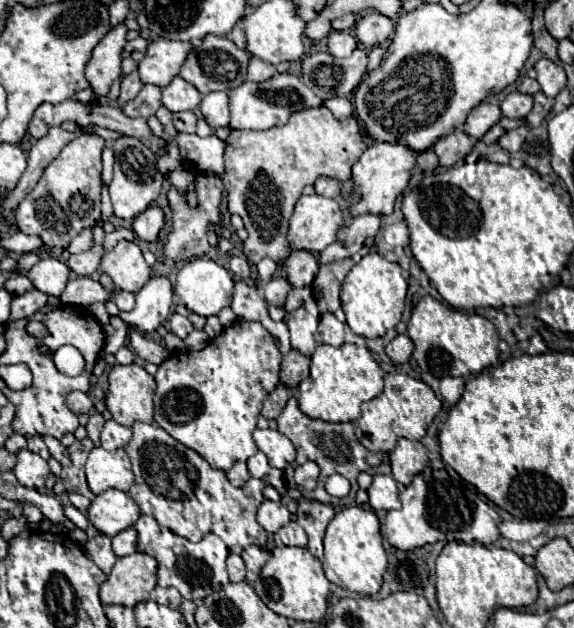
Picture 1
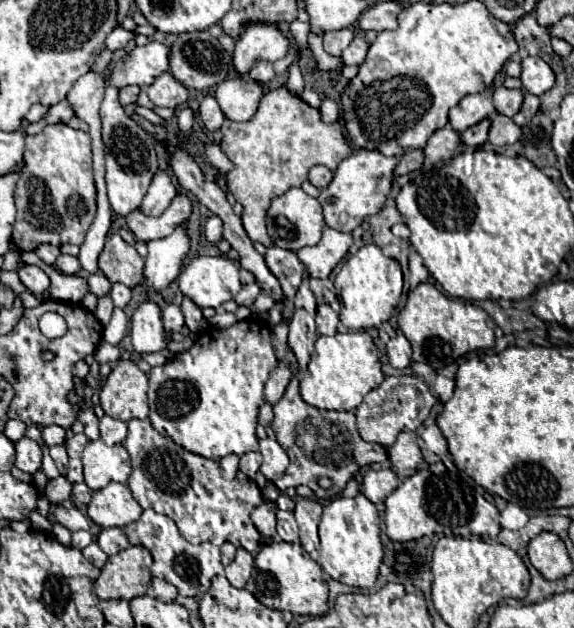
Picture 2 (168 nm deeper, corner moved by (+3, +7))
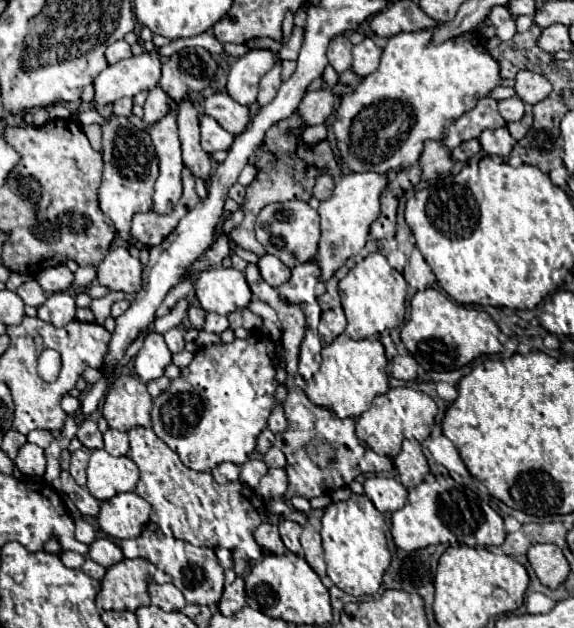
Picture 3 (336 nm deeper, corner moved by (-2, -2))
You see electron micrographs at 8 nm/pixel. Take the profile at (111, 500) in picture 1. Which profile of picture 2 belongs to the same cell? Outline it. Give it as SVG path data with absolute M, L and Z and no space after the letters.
M111 482L105 488L93 492L93 500L87 506L89 518L101 528L125 528L141 516L143 508L131 496L131 490L125 484Z

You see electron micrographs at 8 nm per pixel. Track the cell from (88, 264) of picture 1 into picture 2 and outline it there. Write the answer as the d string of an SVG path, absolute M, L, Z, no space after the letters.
M61 254L55 264L57 264L57 268L59 268L61 272L65 272L65 274L77 274L77 272L81 270L79 258L77 258L77 256L69 256L69 254Z

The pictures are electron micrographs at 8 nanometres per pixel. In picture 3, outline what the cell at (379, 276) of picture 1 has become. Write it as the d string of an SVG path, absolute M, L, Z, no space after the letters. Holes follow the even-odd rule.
M378 251L370 253L358 265L354 265L354 262L348 259L344 268L338 269L333 277L336 277L338 281L340 279L338 289L340 289L342 305L339 303L338 297L338 307L342 309L340 317L348 319L346 333L352 339L372 337L372 335L382 333L386 329L394 329L394 327L398 327L404 321L404 313L406 313L406 287L408 285L406 285L402 273L398 273L396 269L392 269L388 265L388 261L386 261L386 257L382 253L378 253ZM349 269L350 271L348 271ZM347 272L348 275L346 275ZM345 275L346 277L344 277ZM341 276L344 279L340 279ZM342 307L344 307L344 311Z

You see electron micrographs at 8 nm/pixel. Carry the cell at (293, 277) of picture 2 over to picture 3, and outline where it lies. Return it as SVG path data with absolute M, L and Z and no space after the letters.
M262 255L256 265L260 269L262 279L272 287L278 287L286 283L286 279L290 279L290 269L274 255Z

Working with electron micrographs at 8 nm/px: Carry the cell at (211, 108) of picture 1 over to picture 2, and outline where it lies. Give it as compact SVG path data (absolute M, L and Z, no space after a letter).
M211 94L203 98L203 102L201 102L201 106L199 106L199 116L201 116L201 120L203 120L203 126L205 126L209 132L217 130L217 128L223 124L223 120L225 120L225 114L221 112L217 100L215 100Z

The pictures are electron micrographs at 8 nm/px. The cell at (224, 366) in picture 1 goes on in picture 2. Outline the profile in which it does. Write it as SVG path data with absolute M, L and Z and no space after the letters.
M261 319L241 320L223 330L203 332L195 344L175 354L163 366L153 366L149 372L149 420L161 432L171 436L179 446L193 454L221 460L227 454L245 454L249 450L259 450L257 446L257 414L259 406L265 402L263 388L269 378L271 368L277 366L277 356L271 346L269 326Z

